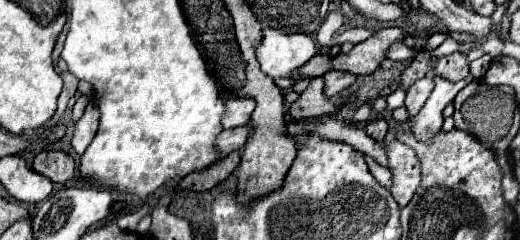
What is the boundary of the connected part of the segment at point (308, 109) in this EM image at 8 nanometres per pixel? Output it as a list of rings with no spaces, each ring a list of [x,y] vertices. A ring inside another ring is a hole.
[[[322,78],[310,80],[310,86],[300,94],[300,98],[288,110],[288,114],[294,120],[320,118],[320,116],[330,116],[330,114],[336,114],[336,112],[338,112],[338,106],[332,104],[324,96],[324,80]]]

